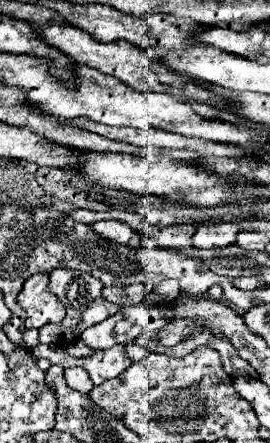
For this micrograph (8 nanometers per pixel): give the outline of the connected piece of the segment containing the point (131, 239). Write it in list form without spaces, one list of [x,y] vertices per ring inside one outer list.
[[[97,221],[93,225],[93,229],[109,241],[123,243],[123,245],[129,245],[129,247],[139,247],[141,245],[141,235],[137,231],[133,231],[123,221]]]

